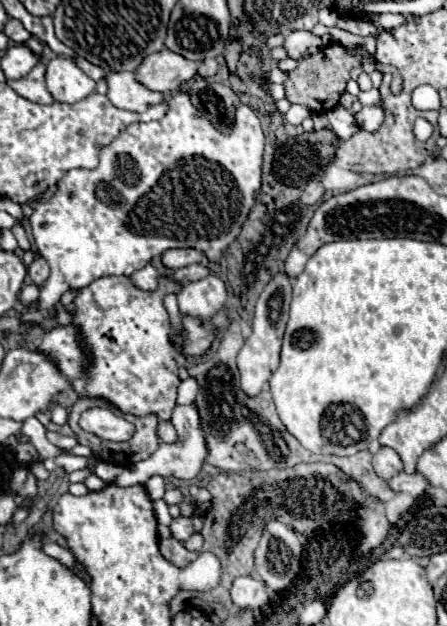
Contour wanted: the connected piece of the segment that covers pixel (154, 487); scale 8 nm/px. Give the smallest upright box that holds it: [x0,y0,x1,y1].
[145,475,165,499]

